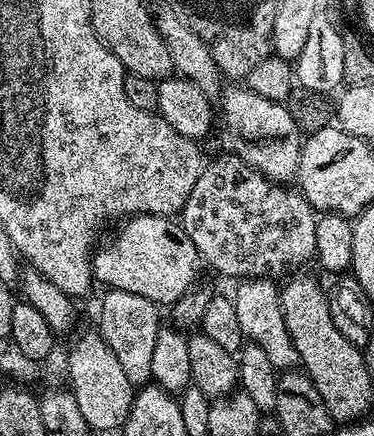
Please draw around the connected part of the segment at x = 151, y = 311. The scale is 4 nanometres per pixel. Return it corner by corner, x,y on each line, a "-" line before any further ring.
109,288
100,305
100,315
96,331
104,339
109,349
120,362
125,375
135,385
145,384
150,378
153,348
156,335
162,328
158,317
159,306
154,301
135,295
130,291

